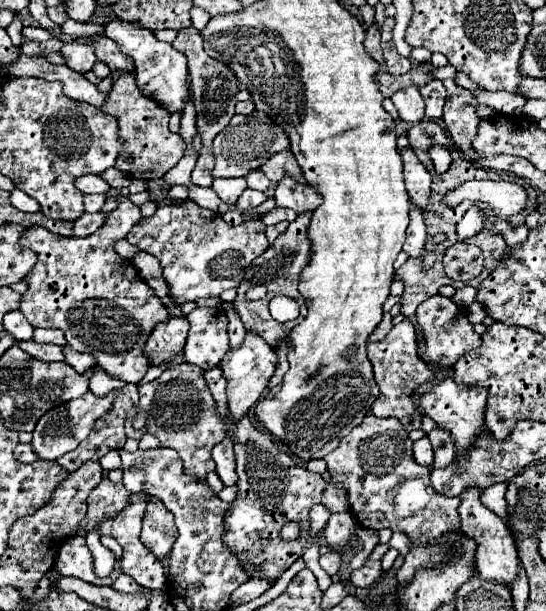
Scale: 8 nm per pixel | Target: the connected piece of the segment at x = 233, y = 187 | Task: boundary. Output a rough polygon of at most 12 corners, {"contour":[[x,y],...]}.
{"contour":[[215,178],[211,188],[225,204],[235,204],[247,188],[243,178]]}

